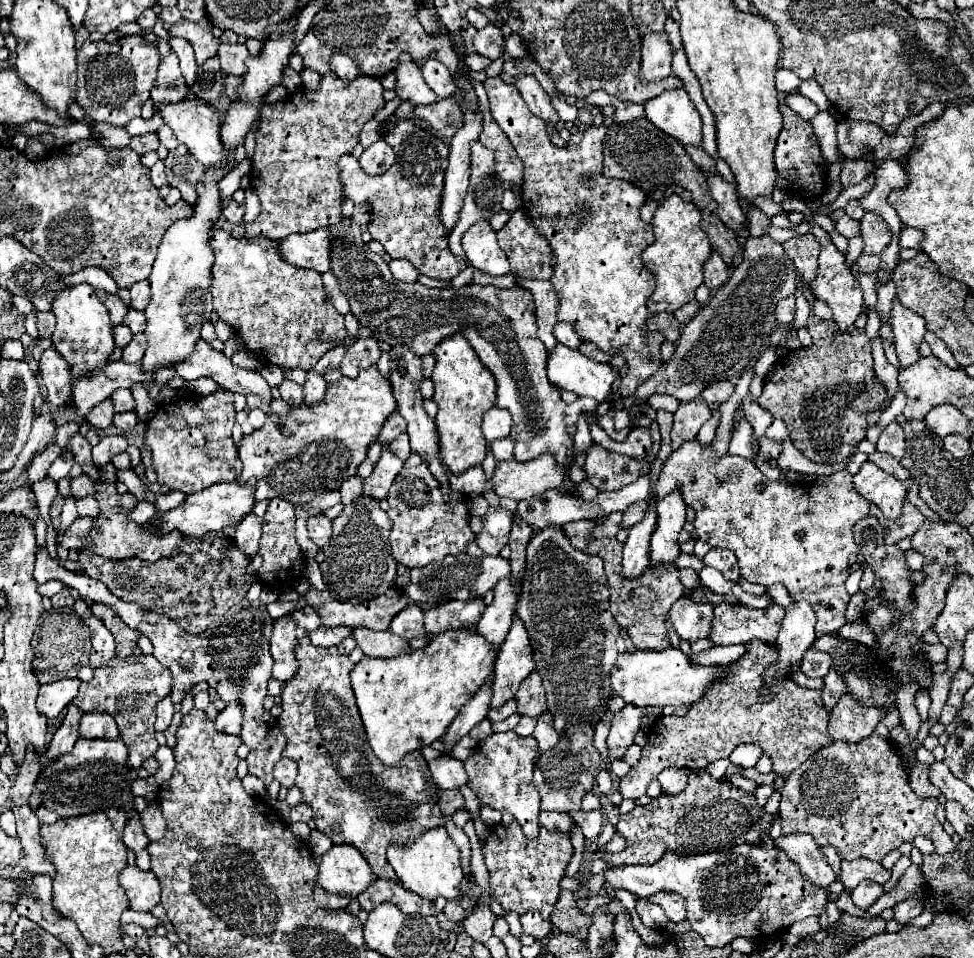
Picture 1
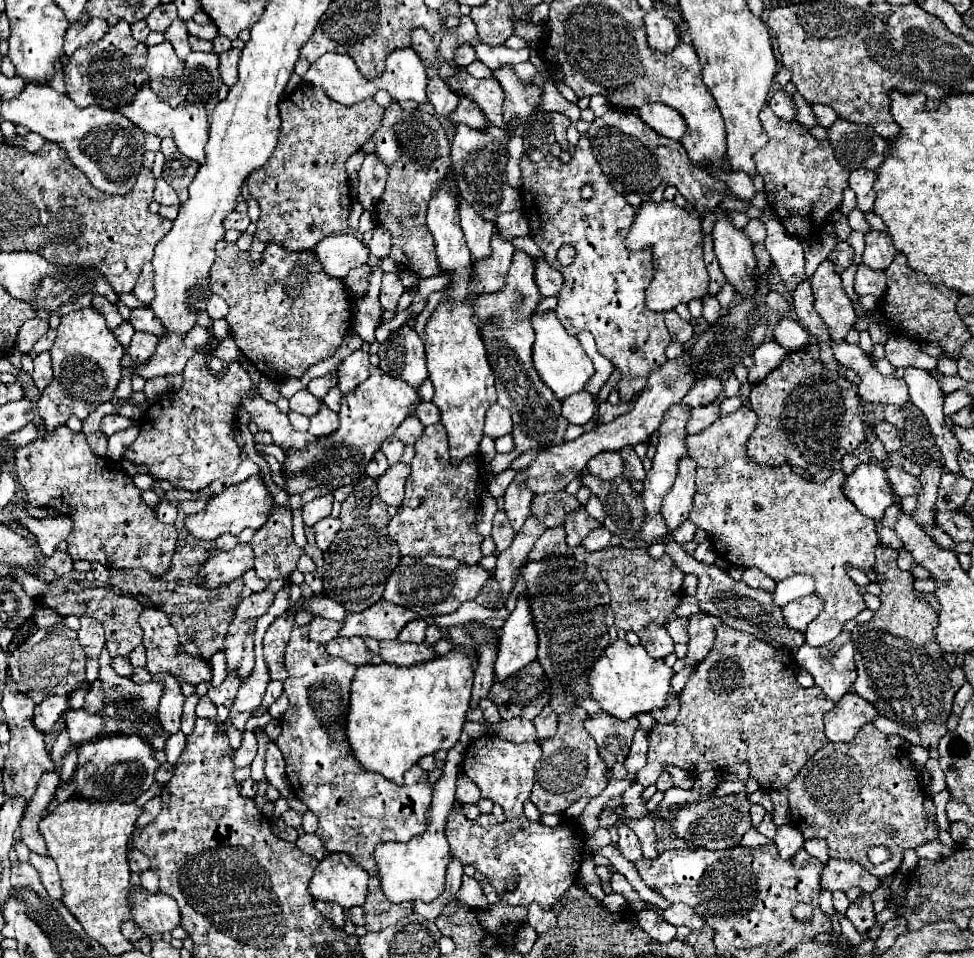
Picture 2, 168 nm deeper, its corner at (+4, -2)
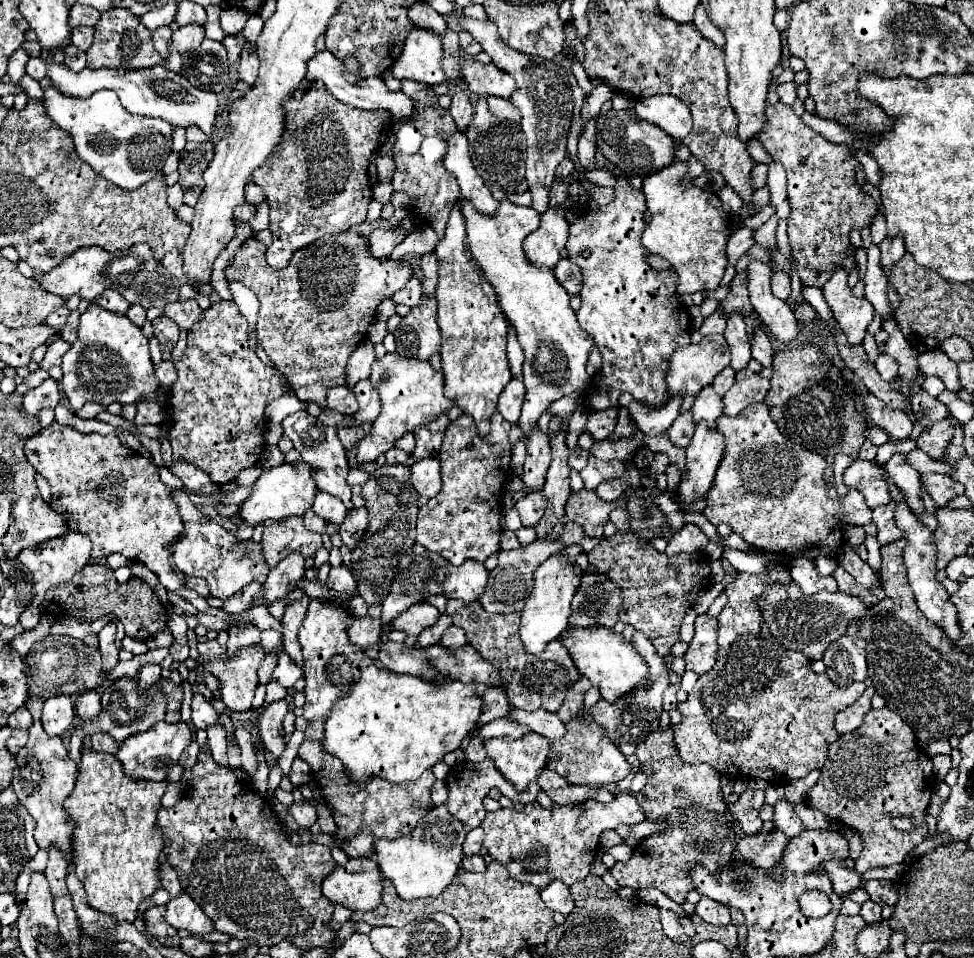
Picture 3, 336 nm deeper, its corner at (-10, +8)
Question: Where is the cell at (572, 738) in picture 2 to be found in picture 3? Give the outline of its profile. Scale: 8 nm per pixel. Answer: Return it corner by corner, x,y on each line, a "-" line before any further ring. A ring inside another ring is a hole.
581,716
567,724
567,734
563,738
551,740
547,768
555,770
569,784
581,784
581,786
591,786
591,788
605,786
605,784
617,784
631,772
629,762
619,752
619,748
609,740
607,732
599,728
595,722
585,724

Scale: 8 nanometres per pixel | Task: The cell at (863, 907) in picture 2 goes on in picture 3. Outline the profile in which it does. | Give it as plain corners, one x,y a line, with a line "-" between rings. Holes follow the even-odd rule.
867,900
863,906
861,906
861,918
865,920
865,924
877,924
877,922
881,922
883,918
881,918
881,906
879,904
875,904
873,900

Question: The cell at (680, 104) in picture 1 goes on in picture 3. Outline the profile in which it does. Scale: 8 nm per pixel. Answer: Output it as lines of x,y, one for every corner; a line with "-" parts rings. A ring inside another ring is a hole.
657,94
651,98
641,98
635,104
635,112
639,118
663,128
677,142
691,132
691,112
675,96

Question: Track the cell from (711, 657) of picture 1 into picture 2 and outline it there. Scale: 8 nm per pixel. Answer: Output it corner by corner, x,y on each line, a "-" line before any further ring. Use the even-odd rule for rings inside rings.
685,666
681,672
677,672
677,674
673,676
673,682
671,682
671,684
673,684
673,690
675,690
677,694
683,690
683,686
685,686
689,674
693,672
693,668
695,668
695,666

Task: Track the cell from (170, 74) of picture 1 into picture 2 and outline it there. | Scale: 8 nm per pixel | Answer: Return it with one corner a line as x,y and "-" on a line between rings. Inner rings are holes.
165,40
163,44
151,46
147,54
149,86
159,98
171,106
179,106
185,102
187,84
183,80
183,62
177,58
173,46

